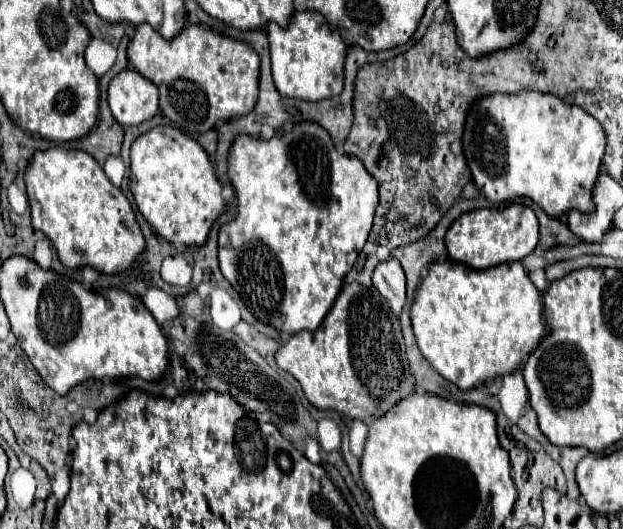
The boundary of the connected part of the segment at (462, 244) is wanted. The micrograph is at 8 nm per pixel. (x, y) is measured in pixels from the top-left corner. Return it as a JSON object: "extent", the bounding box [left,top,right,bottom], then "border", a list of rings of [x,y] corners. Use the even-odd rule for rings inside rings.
{"extent":[445,203,539,269],"border":[[[511,203],[503,209],[475,209],[463,213],[447,231],[445,243],[449,257],[473,267],[473,269],[489,269],[493,265],[521,261],[537,247],[539,239],[539,221],[535,213],[521,205]]]}

